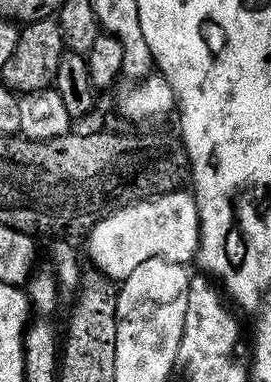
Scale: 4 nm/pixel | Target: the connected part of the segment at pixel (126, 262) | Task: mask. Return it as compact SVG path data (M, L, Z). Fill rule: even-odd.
M182 193L158 194L149 200L126 204L95 221L94 231L90 234L90 258L95 268L103 270L102 274L107 279L125 280L132 276L138 265L153 258L163 258L182 266L193 263L198 257L198 244L202 240L202 217L198 214L198 199L193 193Z

